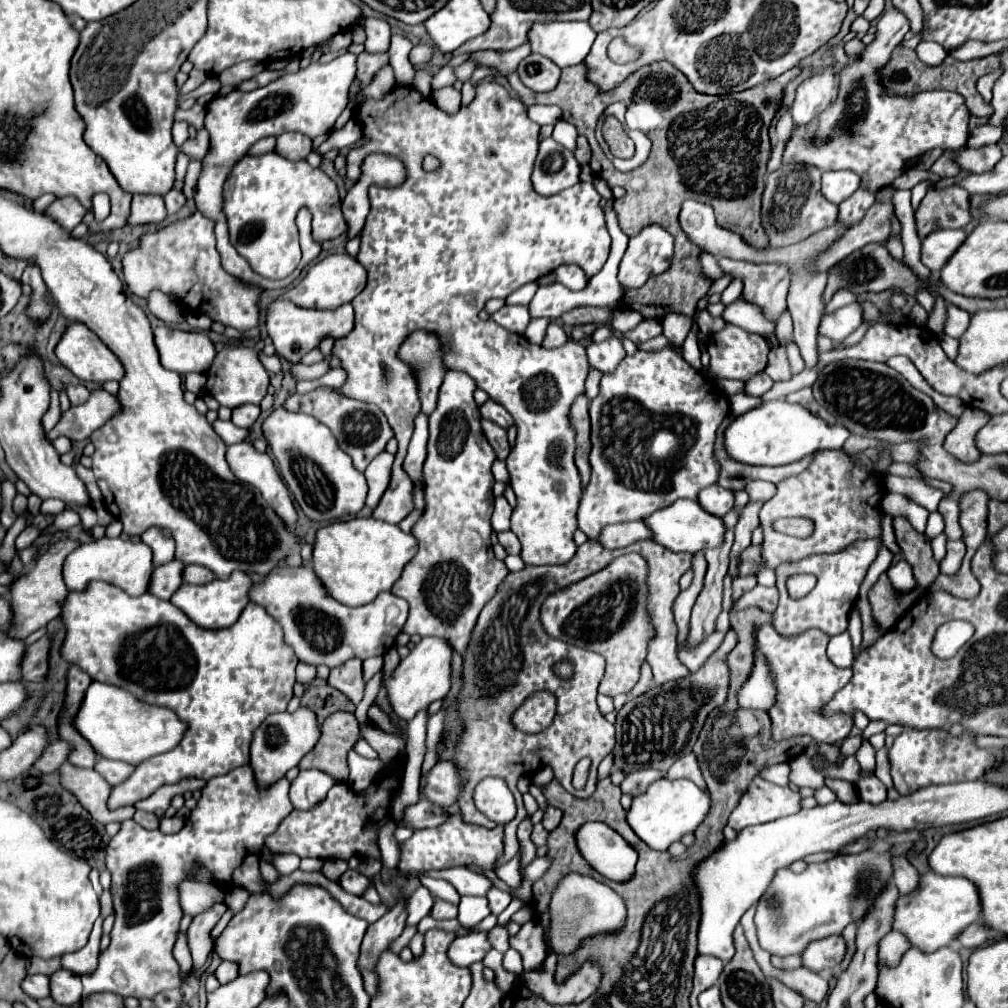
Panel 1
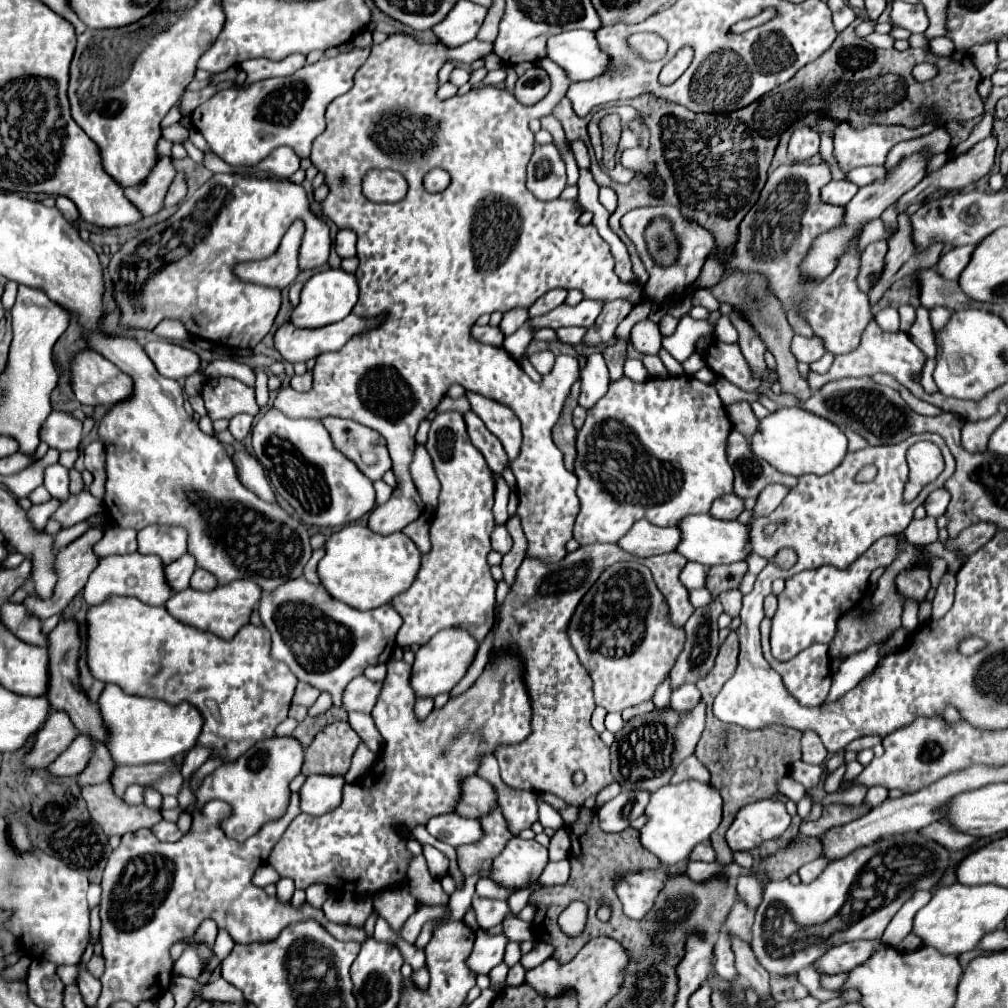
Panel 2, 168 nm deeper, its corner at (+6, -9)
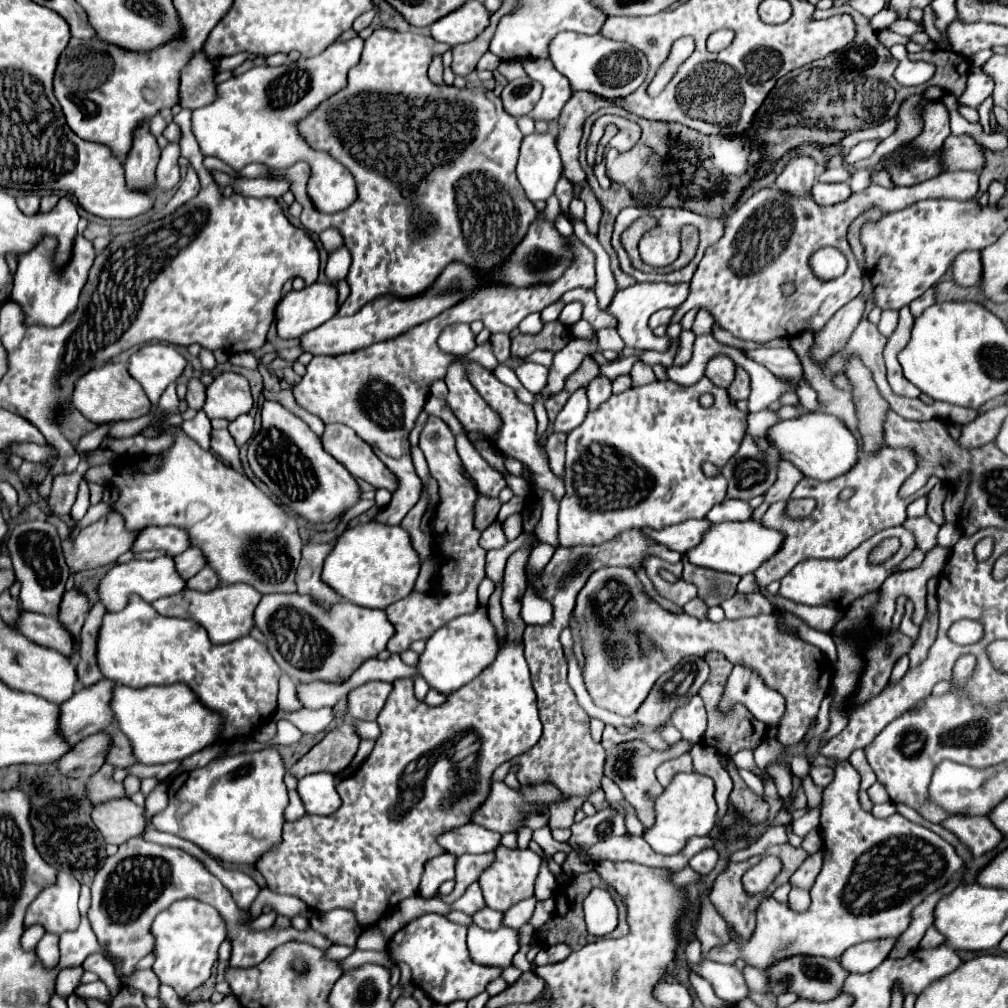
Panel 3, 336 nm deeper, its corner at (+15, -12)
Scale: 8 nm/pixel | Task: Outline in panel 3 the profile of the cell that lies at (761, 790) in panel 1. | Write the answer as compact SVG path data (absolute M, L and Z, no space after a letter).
M620 836L620 838L608 838L600 844L594 844L588 850L588 856L594 862L602 862L602 860L632 860L632 862L642 862L648 866L662 866L662 868L672 868L674 872L682 870L688 860L704 850L704 848L714 848L720 840L714 840L710 836L704 838L690 838L686 848L674 856L660 856L656 854L642 836Z

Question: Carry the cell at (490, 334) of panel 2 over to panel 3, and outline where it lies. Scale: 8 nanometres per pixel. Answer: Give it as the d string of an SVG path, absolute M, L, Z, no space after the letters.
M452 324L442 330L438 338L438 346L448 354L464 356L476 346L476 342L468 324Z

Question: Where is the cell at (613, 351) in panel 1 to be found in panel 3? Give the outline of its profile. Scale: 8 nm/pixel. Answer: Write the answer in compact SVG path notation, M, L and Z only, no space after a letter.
M580 388L570 396L568 404L556 416L554 430L556 432L566 432L566 434L572 432L572 428L576 428L584 420L586 412L588 412L588 396L586 396L586 388Z

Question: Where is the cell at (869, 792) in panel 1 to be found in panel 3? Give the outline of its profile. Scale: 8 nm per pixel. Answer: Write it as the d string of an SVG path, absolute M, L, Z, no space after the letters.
M876 782L874 786L870 786L870 790L868 790L868 796L870 796L872 804L882 804L882 802L888 802L888 800L890 800L888 792L884 790L884 786L882 786L880 782Z

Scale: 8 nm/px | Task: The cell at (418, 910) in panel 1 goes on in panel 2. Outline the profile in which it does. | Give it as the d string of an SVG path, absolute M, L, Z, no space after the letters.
M389 889L389 893L383 891L373 897L373 907L395 931L399 931L409 915L417 911L417 899L409 893L397 893L397 889Z

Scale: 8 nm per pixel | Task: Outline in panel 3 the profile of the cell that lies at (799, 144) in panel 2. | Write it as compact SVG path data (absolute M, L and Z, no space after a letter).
M794 156L776 178L776 186L788 194L806 194L816 180L816 162L810 156Z

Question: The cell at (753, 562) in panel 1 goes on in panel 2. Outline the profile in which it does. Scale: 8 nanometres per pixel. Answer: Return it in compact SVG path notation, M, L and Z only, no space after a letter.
M733 563L733 565L717 565L711 567L707 571L707 581L705 587L709 589L709 593L713 595L713 599L719 599L721 593L731 591L731 589L739 589L743 575L747 571L747 563Z

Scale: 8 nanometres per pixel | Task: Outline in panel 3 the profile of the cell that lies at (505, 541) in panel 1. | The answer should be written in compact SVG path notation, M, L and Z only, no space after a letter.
M500 522L490 524L490 526L482 532L482 538L480 538L480 546L482 546L484 550L496 550L496 548L502 548L506 542L508 542L508 538L506 538L506 534L504 534Z

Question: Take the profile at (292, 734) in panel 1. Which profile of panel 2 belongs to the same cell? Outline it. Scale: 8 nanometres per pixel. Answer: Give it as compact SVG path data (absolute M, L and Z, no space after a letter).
M271 737L265 741L259 741L249 751L245 751L239 761L225 763L219 769L215 769L211 775L207 775L201 785L195 791L195 803L187 809L191 815L193 811L201 809L211 799L225 801L231 805L231 815L221 821L223 833L229 839L245 841L253 837L265 823L275 821L285 815L285 809L289 805L289 783L299 773L303 765L303 747L293 737Z

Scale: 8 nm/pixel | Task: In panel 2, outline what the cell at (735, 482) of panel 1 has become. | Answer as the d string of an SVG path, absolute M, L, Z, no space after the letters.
M733 431L729 435L727 445L729 463L735 471L735 495L739 497L757 497L761 489L765 489L769 483L785 483L795 485L797 479L791 475L783 475L767 461L761 461L753 455L749 449L749 439L743 437L739 431Z

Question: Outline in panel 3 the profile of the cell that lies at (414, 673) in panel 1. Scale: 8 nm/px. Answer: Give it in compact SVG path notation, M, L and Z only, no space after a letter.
M480 606L474 614L458 616L456 620L450 620L446 626L438 628L426 642L424 652L420 654L420 660L416 664L418 676L422 676L430 688L434 688L440 694L452 694L470 680L474 680L484 666L488 666L498 648L498 638L492 622L488 620L486 608Z

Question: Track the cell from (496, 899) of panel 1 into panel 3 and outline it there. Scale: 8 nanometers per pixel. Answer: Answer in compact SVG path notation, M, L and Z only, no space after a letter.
M484 906L482 910L478 910L474 916L472 916L474 924L484 928L484 930L498 930L500 924L502 924L502 912L496 912L488 906Z

